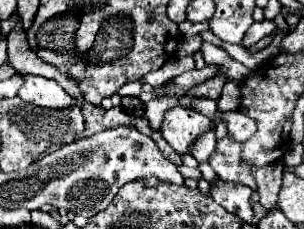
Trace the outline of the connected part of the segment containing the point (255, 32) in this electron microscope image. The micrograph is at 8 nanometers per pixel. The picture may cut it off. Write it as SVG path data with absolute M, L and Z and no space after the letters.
M265 20L265 22L255 22L255 24L247 30L247 34L245 34L241 46L251 48L251 46L257 44L261 38L269 36L273 30L275 30L275 22L269 22L269 20Z

